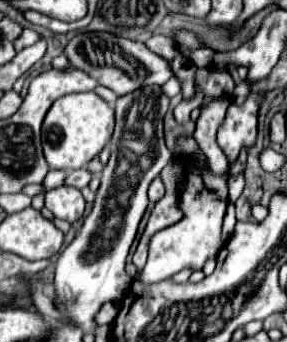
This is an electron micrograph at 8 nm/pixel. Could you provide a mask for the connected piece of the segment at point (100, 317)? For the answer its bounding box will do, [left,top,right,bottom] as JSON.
[95,302,117,324]

